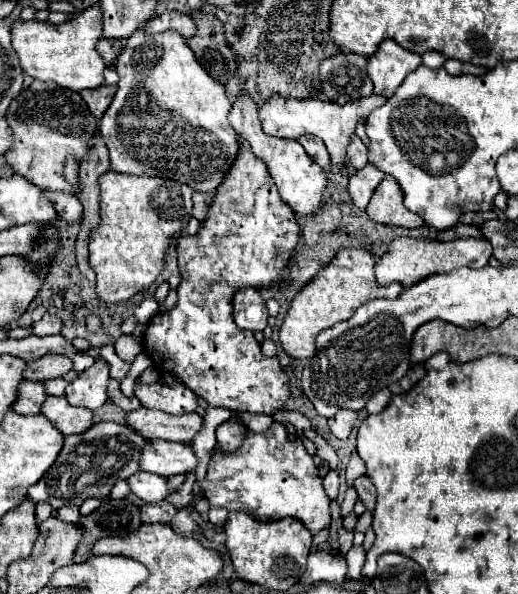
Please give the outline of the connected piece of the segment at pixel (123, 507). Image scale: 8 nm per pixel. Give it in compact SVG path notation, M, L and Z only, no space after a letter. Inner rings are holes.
M104 501L92 515L80 517L78 521L82 529L86 529L86 537L82 537L82 545L78 545L78 553L74 563L84 563L92 557L92 547L102 537L124 537L130 535L142 525L140 507L128 501Z

